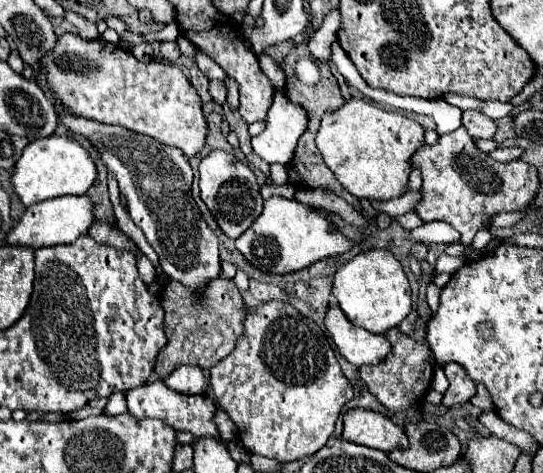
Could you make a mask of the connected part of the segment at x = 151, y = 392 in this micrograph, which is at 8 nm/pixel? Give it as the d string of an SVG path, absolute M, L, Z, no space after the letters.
M154 381L136 389L130 389L126 393L128 399L128 411L138 417L138 419L160 419L166 425L170 425L176 431L188 431L192 433L194 441L202 439L202 437L214 437L220 439L220 431L214 423L214 413L216 413L216 403L212 397L208 395L182 395L182 393L174 393L174 389L166 387L164 381Z

